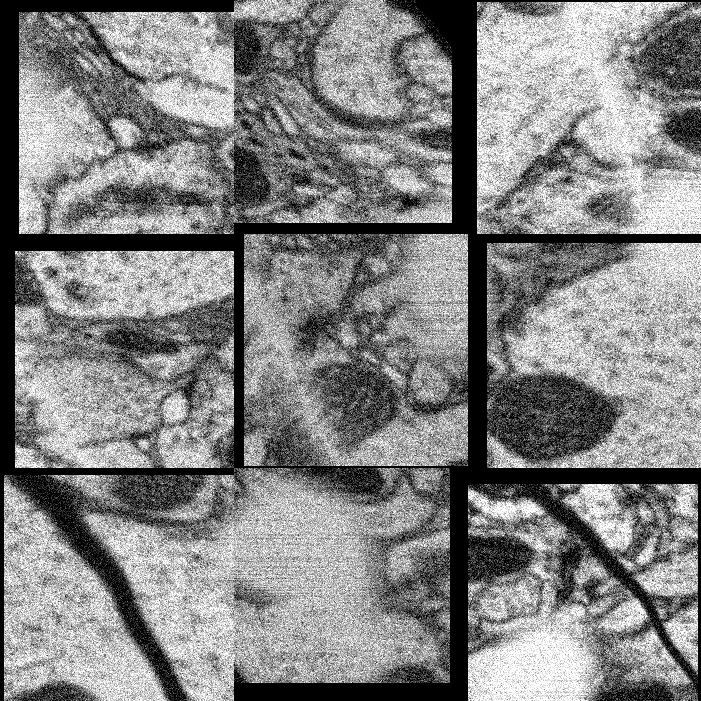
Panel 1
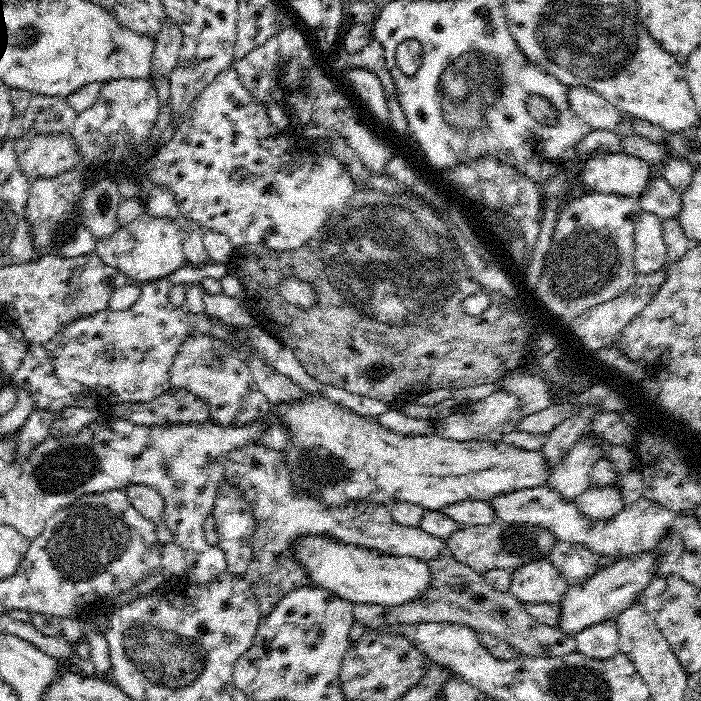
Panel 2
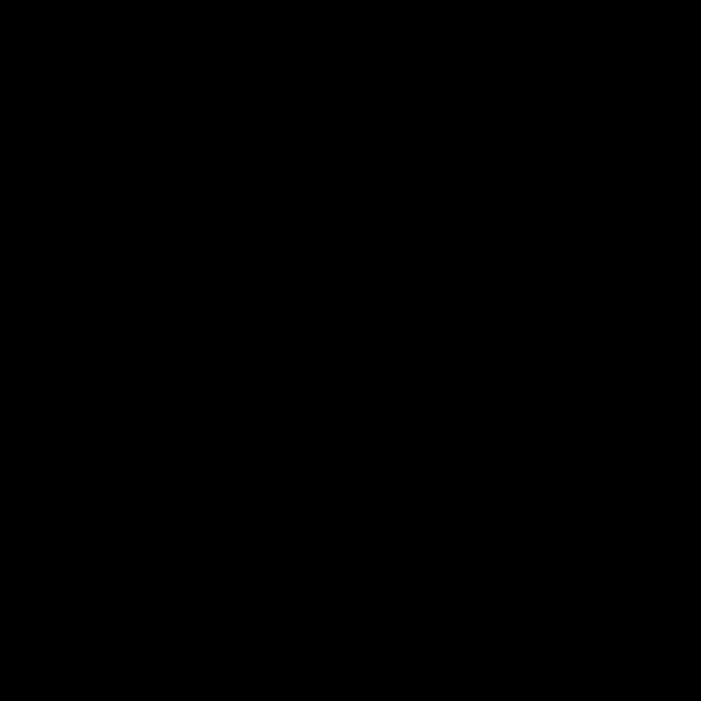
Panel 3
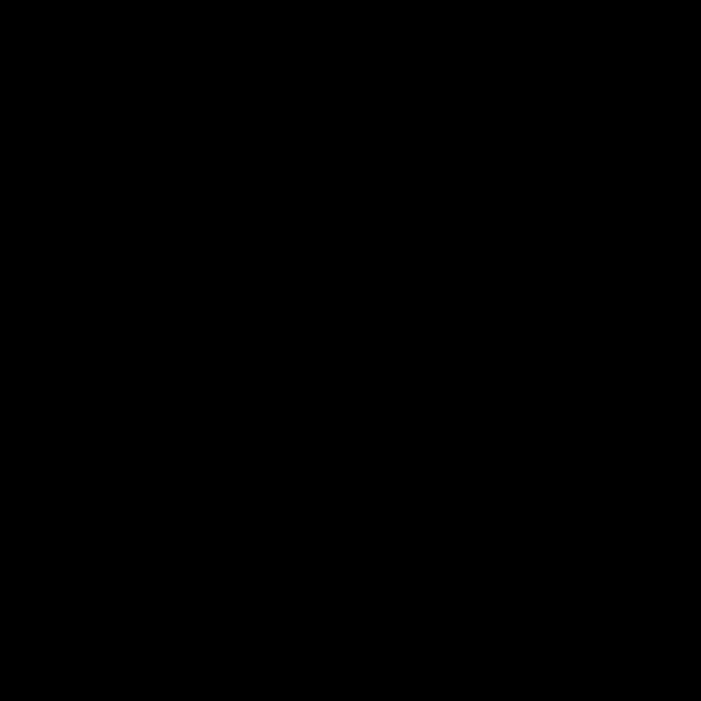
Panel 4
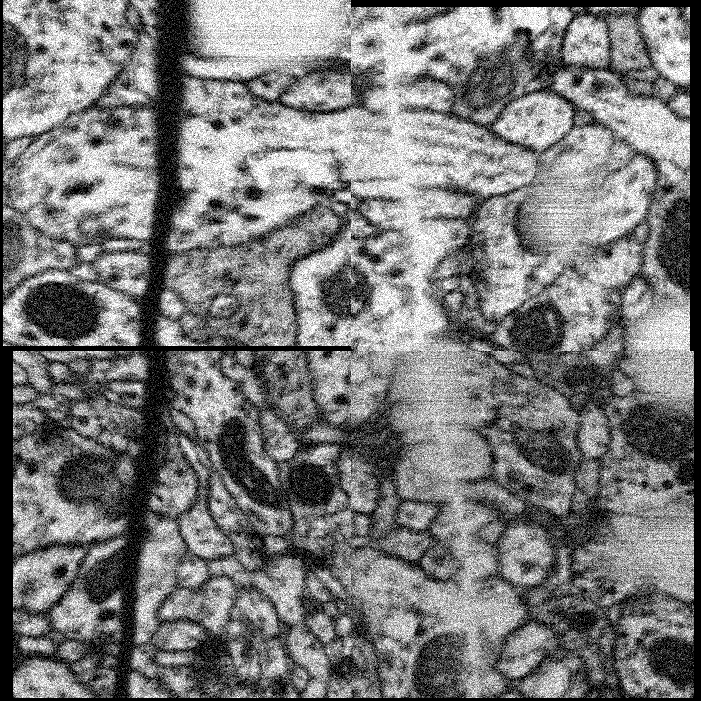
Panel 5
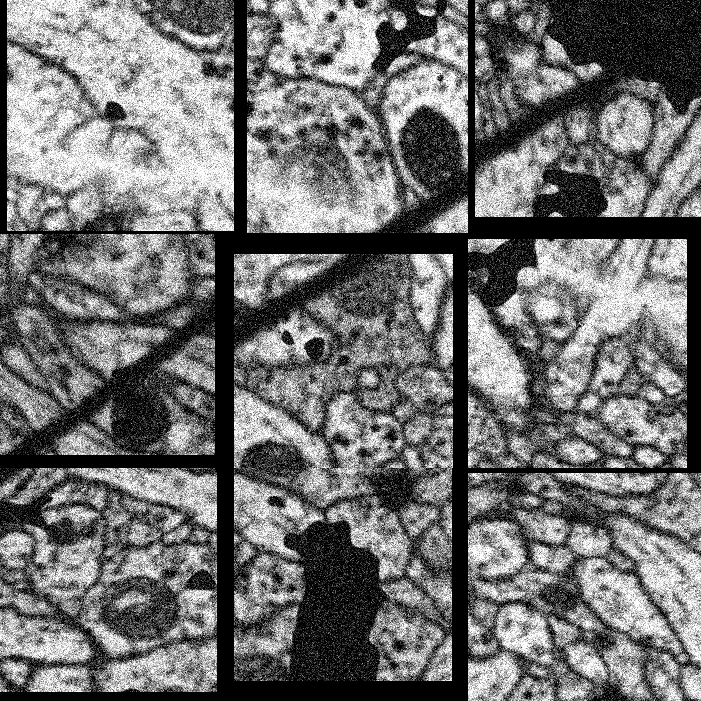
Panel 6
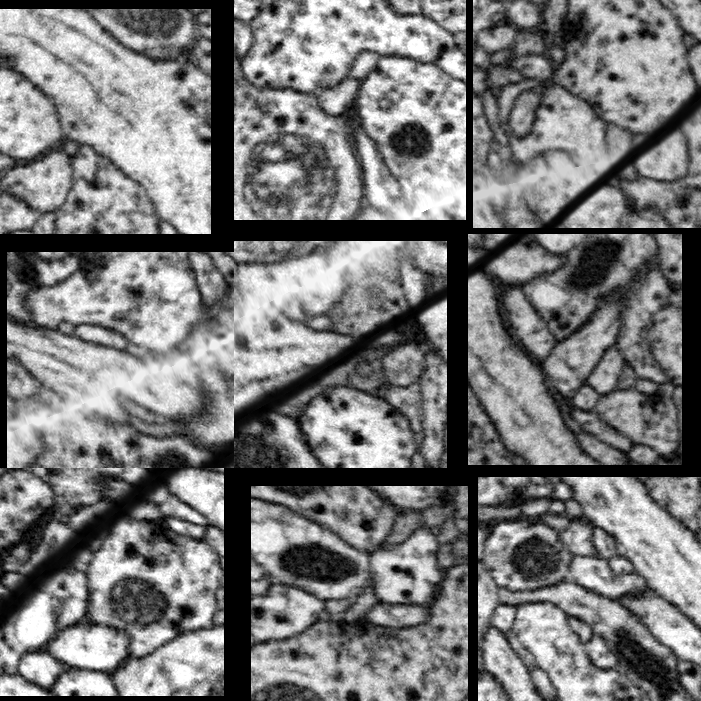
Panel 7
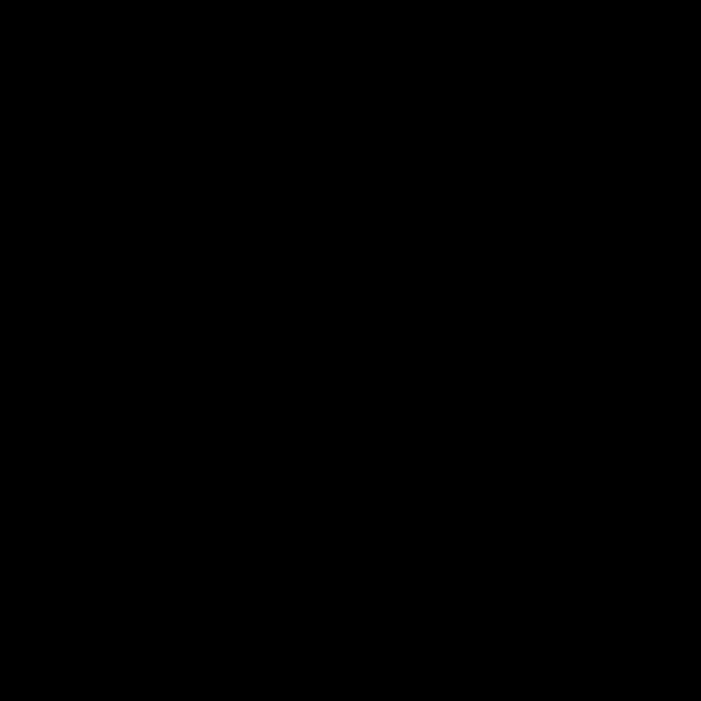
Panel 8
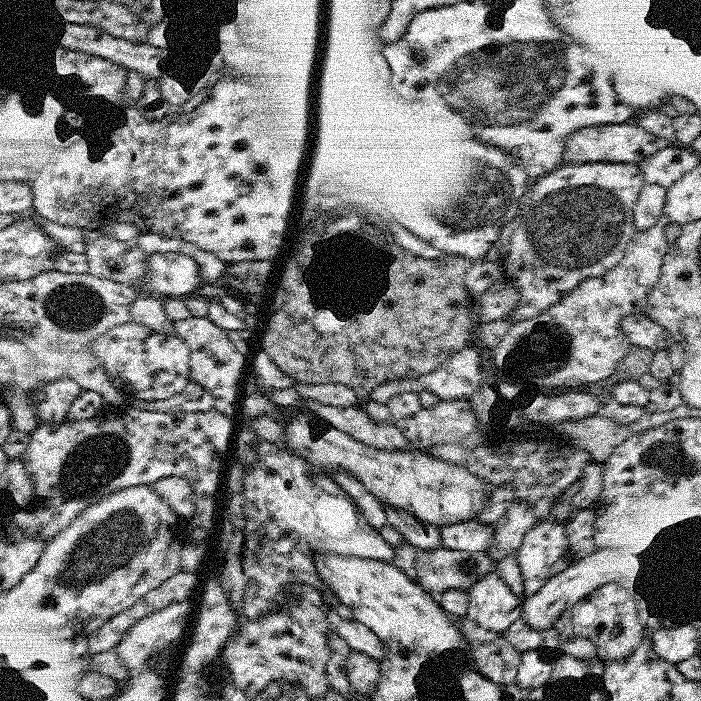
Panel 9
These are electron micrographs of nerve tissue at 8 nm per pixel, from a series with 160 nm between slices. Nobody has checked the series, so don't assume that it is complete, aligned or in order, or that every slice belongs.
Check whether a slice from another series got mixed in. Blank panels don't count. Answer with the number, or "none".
1

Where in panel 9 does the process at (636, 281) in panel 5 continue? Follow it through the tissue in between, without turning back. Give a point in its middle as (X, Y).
(644, 330)

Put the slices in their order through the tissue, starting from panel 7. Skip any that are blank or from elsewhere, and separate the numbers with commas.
7, 6, 2, 9, 5

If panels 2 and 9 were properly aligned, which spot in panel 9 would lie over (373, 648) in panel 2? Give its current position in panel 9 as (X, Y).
(357, 658)

